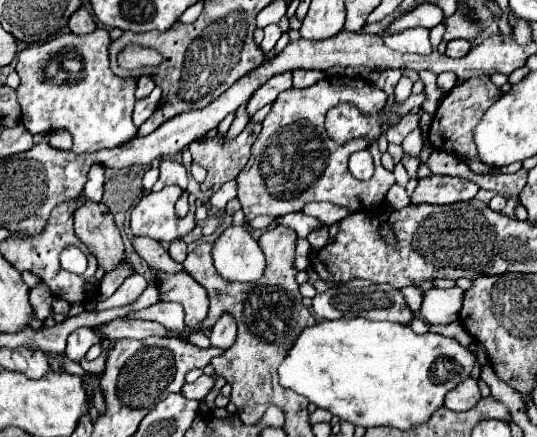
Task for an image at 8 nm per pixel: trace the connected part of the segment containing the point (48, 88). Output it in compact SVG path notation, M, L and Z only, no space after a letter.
M97 28L91 34L73 34L63 32L53 40L43 44L29 44L17 54L17 74L21 84L17 88L17 102L23 110L23 126L31 134L47 134L51 130L67 130L73 136L73 152L97 152L103 148L121 146L121 142L129 142L129 138L137 136L137 126L131 120L131 108L135 106L135 78L117 78L109 68L109 32L105 28Z

